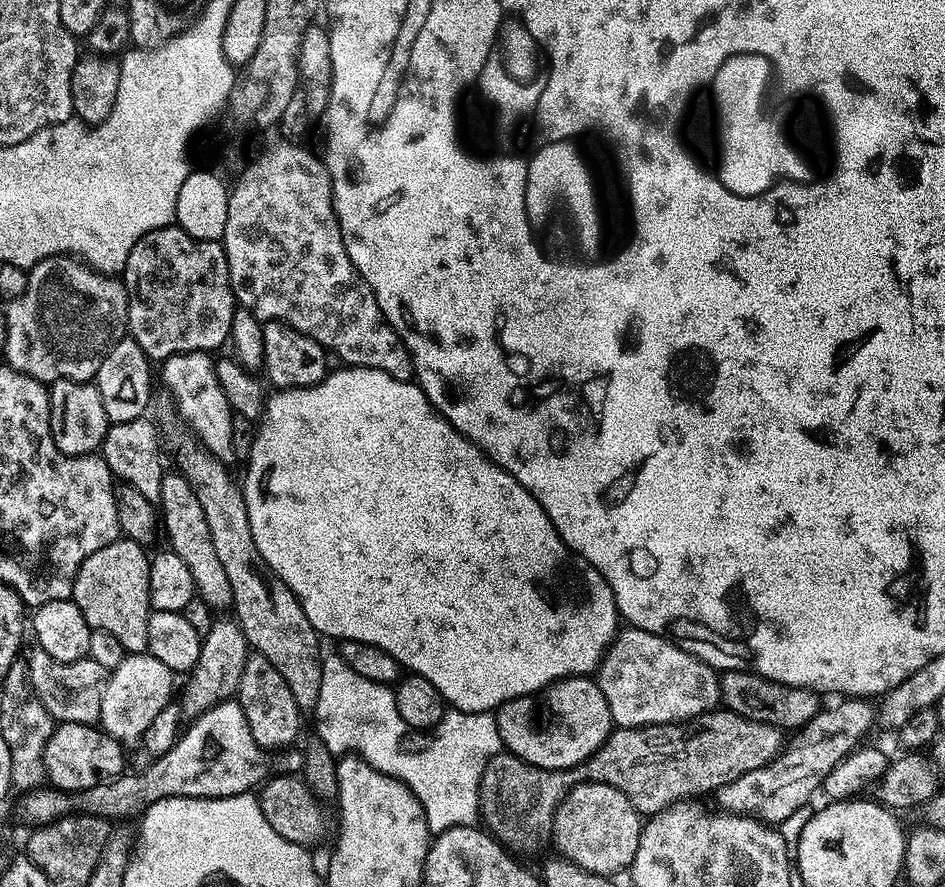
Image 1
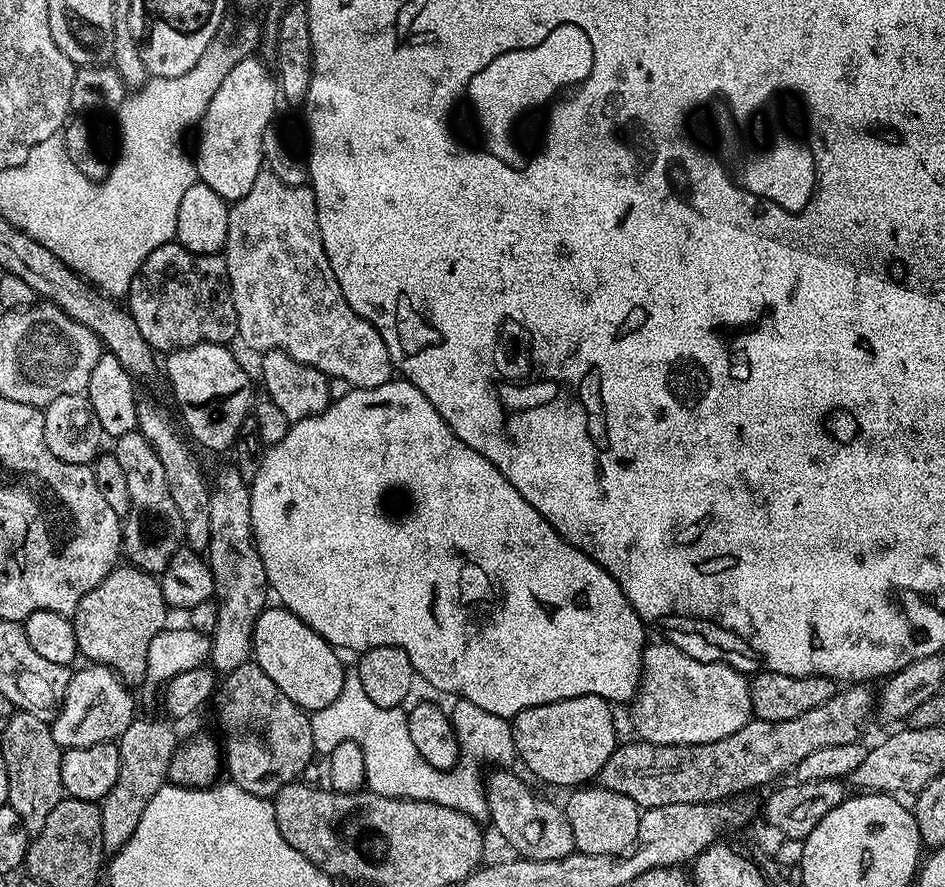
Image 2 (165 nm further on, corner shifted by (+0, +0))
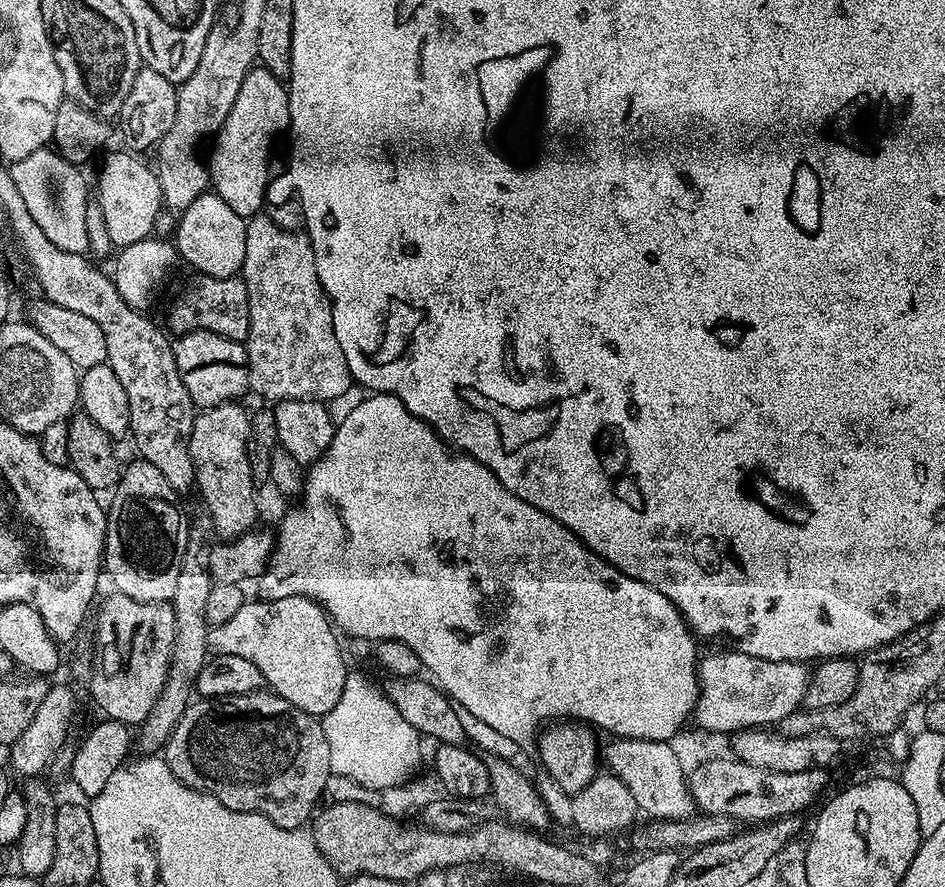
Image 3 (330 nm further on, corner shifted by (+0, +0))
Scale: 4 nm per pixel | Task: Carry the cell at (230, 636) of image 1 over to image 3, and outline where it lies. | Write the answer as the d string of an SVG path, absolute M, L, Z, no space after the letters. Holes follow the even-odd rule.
M240 402L215 404L195 413L190 434L190 458L196 471L195 487L208 507L208 516L216 527L217 537L235 540L243 532L251 532L256 520L256 488L248 461L247 439L250 412Z

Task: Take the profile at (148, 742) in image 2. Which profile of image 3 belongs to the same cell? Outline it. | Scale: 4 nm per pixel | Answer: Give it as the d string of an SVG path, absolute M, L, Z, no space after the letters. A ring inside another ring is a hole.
M195 550L185 552L182 570L178 570L178 586L174 589L174 598L170 602L176 623L176 649L172 652L172 667L168 669L162 694L151 714L138 726L138 744L139 747L141 744L148 748L144 750L163 749L174 726L179 722L180 715L193 703L196 679L209 657L207 634L210 625L206 622L206 601L213 583L205 557L201 553L199 556Z

